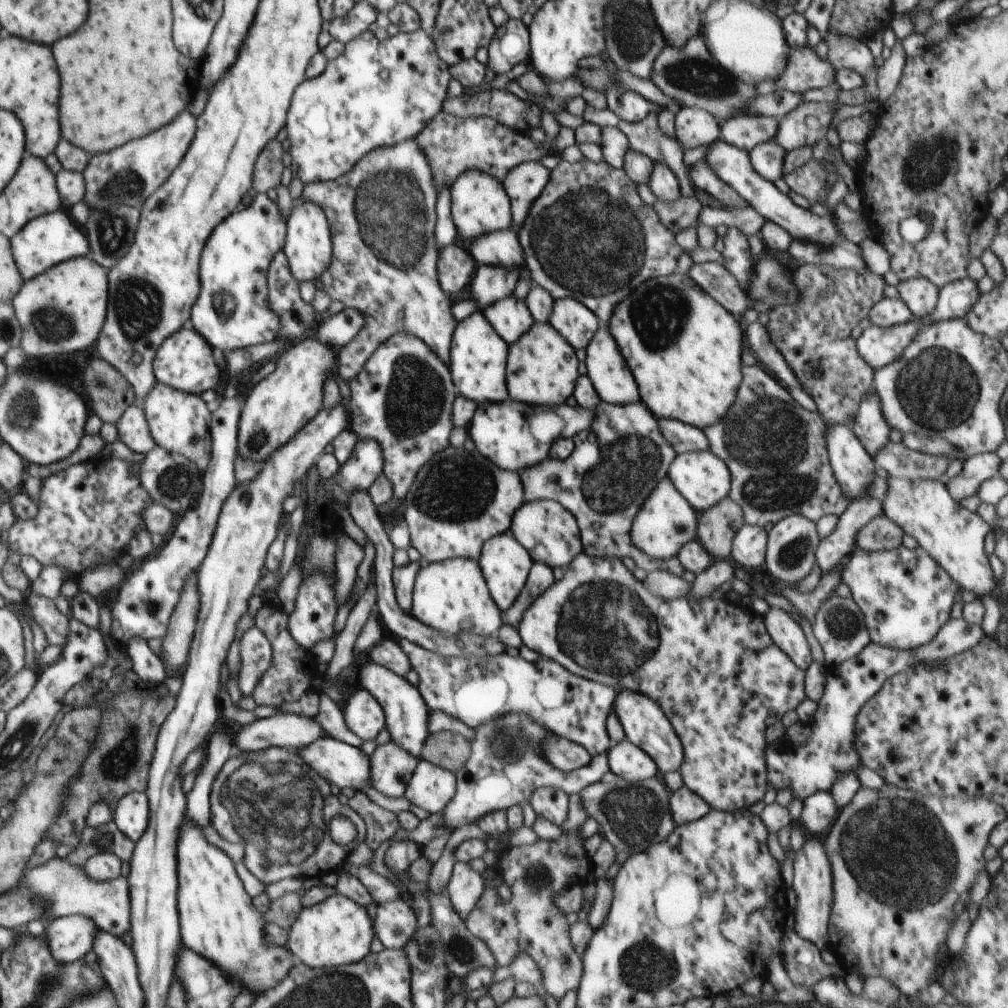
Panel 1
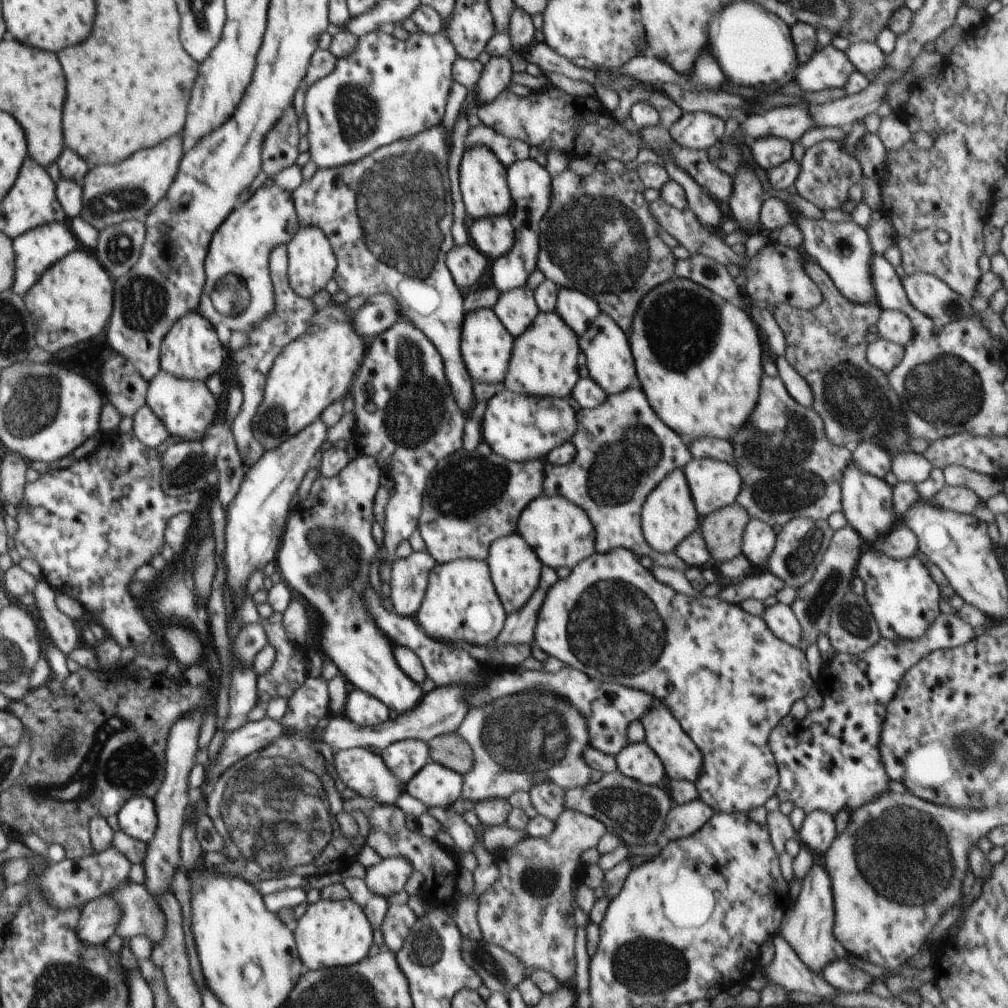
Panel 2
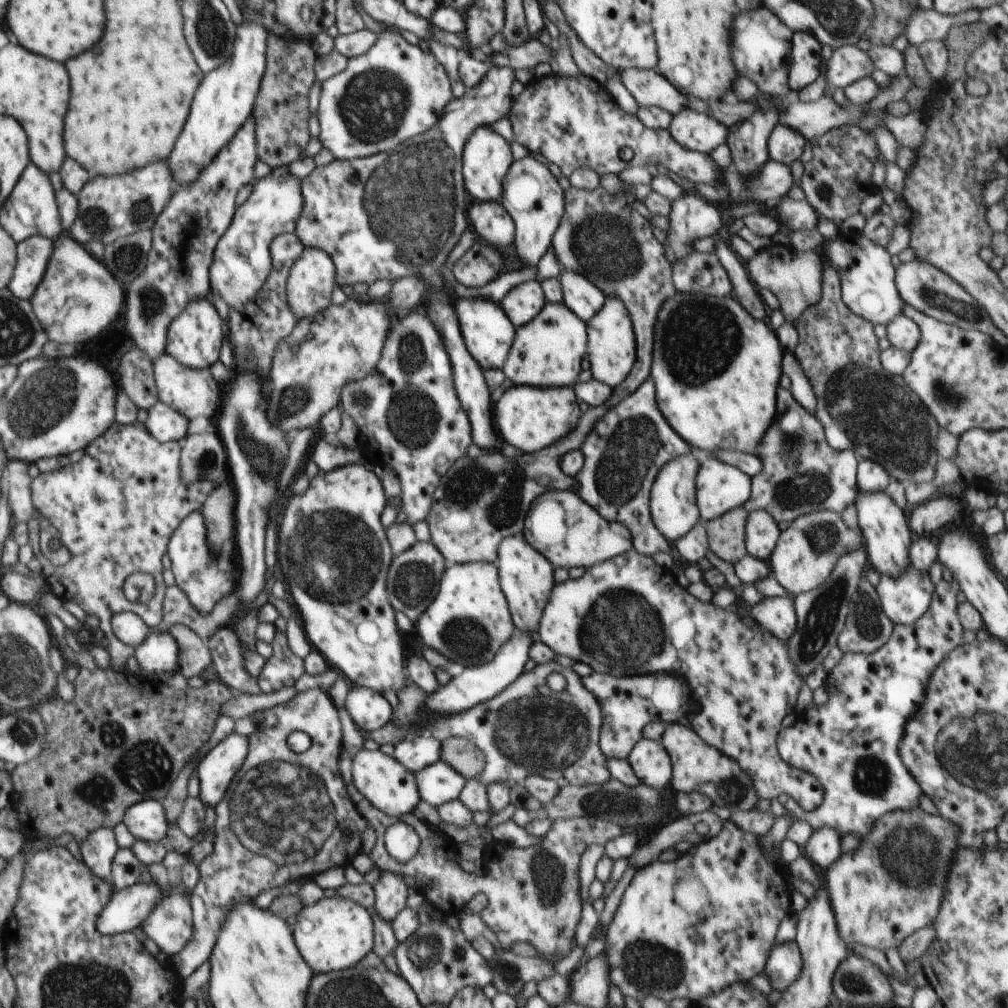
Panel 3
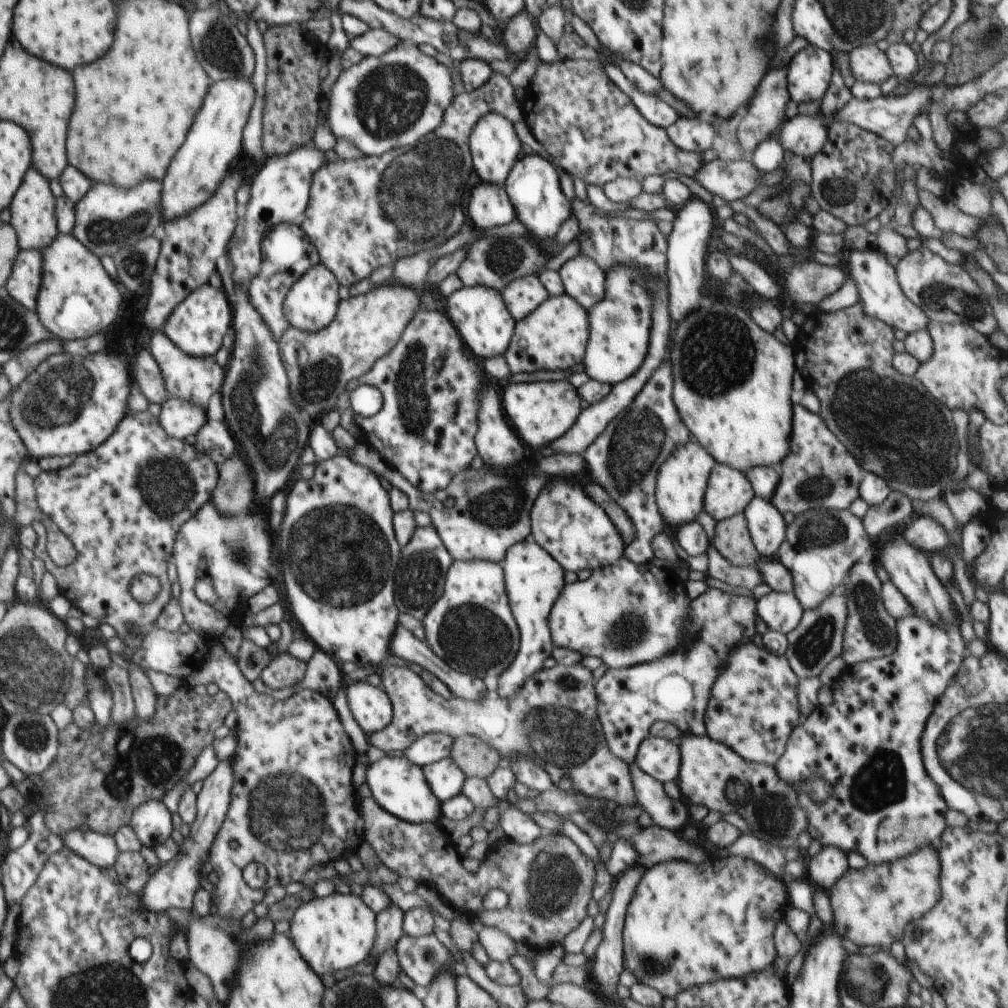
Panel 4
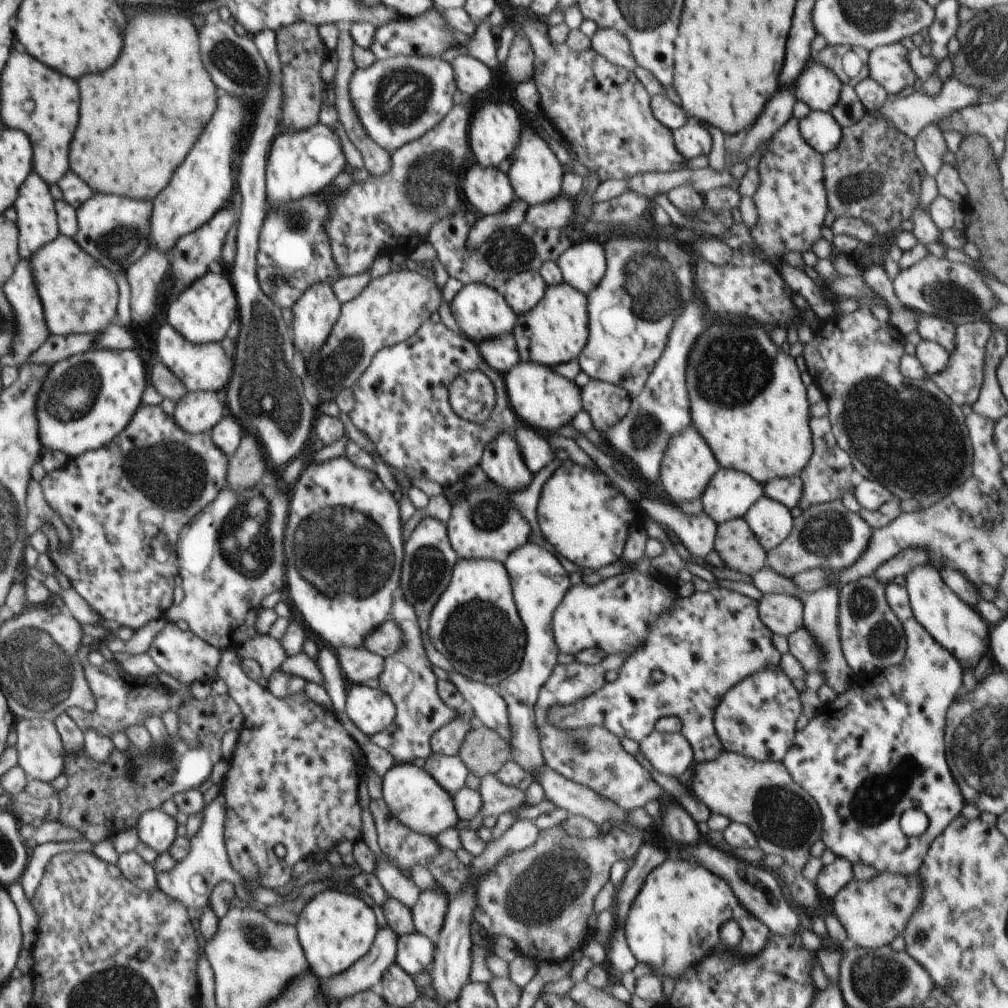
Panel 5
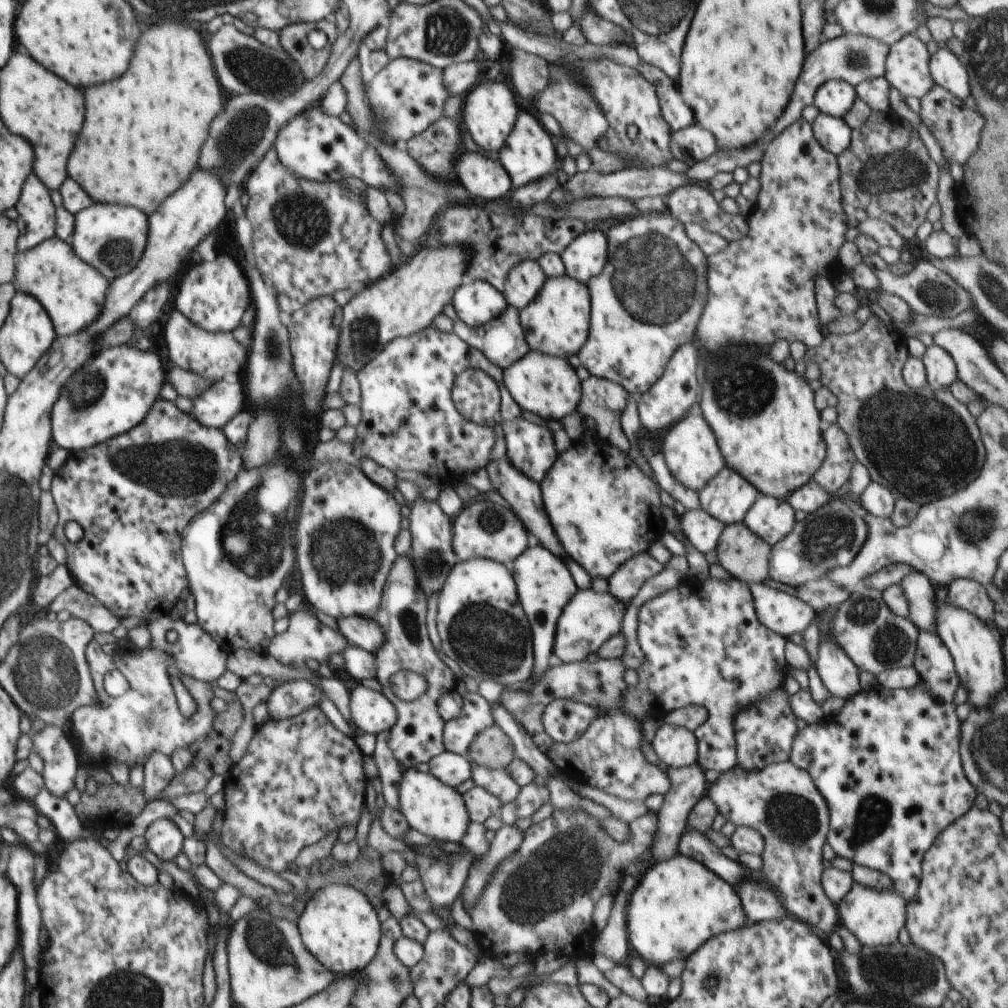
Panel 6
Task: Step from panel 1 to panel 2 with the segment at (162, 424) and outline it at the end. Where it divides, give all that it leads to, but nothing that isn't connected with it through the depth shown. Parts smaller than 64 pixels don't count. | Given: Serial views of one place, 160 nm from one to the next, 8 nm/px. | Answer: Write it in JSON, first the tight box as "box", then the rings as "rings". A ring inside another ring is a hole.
{"box":[146,369,218,441],"rings":[[[160,369],[157,374],[154,375],[154,378],[149,380],[146,405],[162,419],[162,422],[166,425],[171,436],[181,436],[185,438],[185,441],[203,441],[205,438],[200,440],[200,437],[212,426],[218,403],[204,381],[178,378]]]}

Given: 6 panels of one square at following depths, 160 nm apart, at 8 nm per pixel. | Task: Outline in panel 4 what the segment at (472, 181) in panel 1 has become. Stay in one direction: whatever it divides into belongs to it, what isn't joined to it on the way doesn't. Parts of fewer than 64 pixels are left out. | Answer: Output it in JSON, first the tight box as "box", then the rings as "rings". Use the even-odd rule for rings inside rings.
{"box":[469,112,523,184],"rings":[[[489,112],[482,115],[482,118],[478,119],[478,122],[473,126],[469,136],[469,149],[473,160],[473,170],[482,182],[504,184],[510,170],[516,164],[523,144],[518,138],[513,124],[502,113]]]}

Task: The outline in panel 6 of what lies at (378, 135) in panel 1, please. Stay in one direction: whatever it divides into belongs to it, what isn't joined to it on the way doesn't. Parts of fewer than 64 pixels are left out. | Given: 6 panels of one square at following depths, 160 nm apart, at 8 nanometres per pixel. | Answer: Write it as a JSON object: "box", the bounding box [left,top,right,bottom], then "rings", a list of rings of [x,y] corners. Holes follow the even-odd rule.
{"box":[363,57,451,142],"rings":[[[405,57],[390,59],[386,67],[363,87],[370,112],[384,120],[384,128],[394,142],[413,138],[441,120],[451,96],[444,84],[444,70]]]}

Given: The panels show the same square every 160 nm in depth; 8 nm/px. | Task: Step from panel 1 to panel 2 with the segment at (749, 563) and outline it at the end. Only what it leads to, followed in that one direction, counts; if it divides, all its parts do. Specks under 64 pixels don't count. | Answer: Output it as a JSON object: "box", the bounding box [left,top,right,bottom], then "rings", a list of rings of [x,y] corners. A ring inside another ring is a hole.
{"box":[741,519,776,566],"rings":[[[750,519],[743,532],[741,552],[754,566],[762,566],[774,550],[776,537],[769,524]]]}

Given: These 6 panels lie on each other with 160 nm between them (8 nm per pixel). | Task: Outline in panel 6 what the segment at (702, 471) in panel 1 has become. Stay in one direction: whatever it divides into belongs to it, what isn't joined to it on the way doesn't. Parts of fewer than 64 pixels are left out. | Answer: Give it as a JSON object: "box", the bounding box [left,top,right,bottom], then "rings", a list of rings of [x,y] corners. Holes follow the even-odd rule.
{"box":[699,467,761,526],"rings":[[[725,467],[714,476],[699,492],[701,509],[725,526],[743,523],[746,512],[752,508],[761,493],[749,481],[738,475],[733,469]]]}

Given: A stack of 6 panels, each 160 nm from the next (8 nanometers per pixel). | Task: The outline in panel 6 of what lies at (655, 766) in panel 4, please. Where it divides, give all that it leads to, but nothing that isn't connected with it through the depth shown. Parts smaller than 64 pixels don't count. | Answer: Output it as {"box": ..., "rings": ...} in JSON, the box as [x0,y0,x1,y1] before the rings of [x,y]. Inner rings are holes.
{"box":[651,723,698,768],"rings":[[[664,723],[651,746],[658,759],[670,768],[690,766],[698,759],[698,740],[693,732],[682,726]]]}

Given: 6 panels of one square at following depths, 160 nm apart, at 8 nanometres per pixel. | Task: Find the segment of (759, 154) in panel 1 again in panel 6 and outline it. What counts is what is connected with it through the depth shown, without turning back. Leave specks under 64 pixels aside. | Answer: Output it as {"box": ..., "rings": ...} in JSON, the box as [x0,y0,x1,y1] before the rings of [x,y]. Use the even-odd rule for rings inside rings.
{"box":[811,113,853,156],"rings":[[[821,113],[811,125],[816,142],[831,154],[838,156],[850,146],[853,130],[843,119]]]}

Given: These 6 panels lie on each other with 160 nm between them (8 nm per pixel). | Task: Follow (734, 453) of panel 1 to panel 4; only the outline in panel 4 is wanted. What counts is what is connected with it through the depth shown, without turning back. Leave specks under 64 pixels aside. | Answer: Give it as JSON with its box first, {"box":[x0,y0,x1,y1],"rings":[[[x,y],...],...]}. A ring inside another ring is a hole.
{"box":[772,404,865,515],"rings":[[[793,404],[792,450],[778,464],[780,482],[776,487],[772,504],[782,513],[799,515],[810,509],[849,510],[859,497],[859,486],[865,471],[848,452],[819,414]]]}

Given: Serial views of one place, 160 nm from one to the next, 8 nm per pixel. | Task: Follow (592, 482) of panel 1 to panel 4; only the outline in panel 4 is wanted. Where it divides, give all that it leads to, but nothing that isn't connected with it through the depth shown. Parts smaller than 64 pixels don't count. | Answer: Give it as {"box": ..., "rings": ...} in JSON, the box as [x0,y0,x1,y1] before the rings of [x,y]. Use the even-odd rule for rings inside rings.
{"box":[584,358,692,564],"rings":[[[666,358],[656,367],[632,404],[611,420],[602,434],[585,450],[584,458],[593,482],[600,485],[632,519],[637,532],[634,545],[626,552],[636,564],[651,562],[652,539],[664,528],[657,507],[655,486],[660,466],[674,449],[692,439],[673,401],[671,360]]]}

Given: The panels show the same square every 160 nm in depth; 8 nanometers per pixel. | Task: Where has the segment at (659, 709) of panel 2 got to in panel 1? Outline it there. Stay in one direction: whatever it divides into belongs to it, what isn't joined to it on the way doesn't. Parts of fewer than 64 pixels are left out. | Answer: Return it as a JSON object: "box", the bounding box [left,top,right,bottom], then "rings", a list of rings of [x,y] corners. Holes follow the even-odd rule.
{"box":[615,689,685,776],"rings":[[[621,689],[618,691],[615,712],[622,723],[627,740],[632,744],[638,745],[656,763],[660,776],[666,773],[679,771],[685,752],[683,744],[661,706],[650,697],[642,693]]]}

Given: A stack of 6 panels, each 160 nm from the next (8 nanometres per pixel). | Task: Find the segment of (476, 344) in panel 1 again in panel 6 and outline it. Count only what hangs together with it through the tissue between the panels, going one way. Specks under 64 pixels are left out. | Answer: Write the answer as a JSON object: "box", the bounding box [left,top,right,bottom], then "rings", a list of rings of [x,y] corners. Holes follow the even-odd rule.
{"box":[451,280,508,328],"rings":[[[484,280],[466,281],[456,290],[451,305],[458,319],[470,328],[489,323],[508,308],[503,292]]]}

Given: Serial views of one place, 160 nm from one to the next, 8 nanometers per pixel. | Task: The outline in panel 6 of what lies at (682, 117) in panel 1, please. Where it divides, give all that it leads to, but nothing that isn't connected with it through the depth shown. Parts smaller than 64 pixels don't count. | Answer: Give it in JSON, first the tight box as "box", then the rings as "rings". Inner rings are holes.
{"box":[671,123,718,164],"rings":[[[694,123],[687,128],[672,132],[671,148],[673,159],[688,164],[706,160],[718,150],[712,132]]]}

